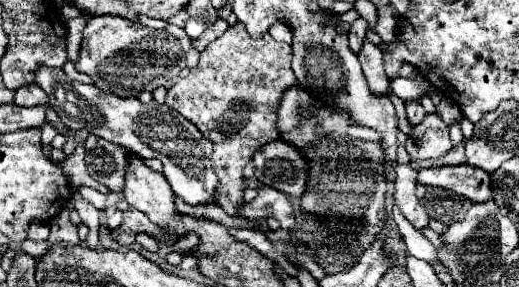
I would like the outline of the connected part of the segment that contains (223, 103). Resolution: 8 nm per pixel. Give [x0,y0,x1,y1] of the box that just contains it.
[165,23,295,215]

